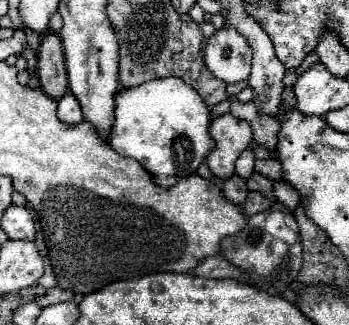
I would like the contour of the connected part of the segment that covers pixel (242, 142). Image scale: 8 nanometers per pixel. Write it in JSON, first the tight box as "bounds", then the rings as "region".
{"bounds":[206,114,252,180],"region":[[[224,114],[212,120],[210,136],[216,142],[216,150],[208,154],[206,164],[214,176],[228,180],[234,174],[234,162],[252,142],[252,128],[246,120]]]}

